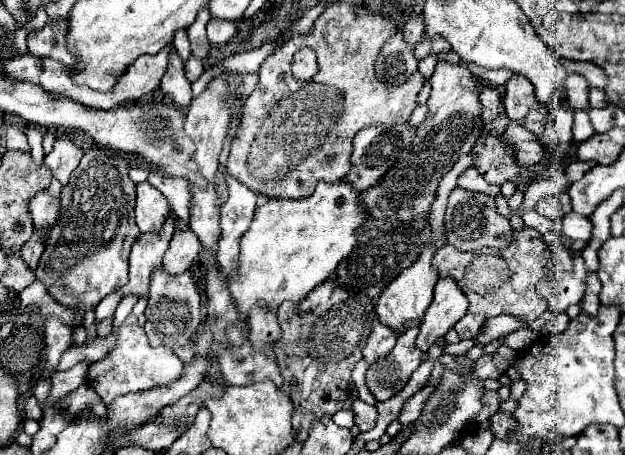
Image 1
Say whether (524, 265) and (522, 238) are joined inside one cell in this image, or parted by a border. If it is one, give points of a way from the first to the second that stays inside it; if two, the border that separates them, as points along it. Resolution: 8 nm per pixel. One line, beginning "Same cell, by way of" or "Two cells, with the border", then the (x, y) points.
Same cell, by way of (520, 252)

